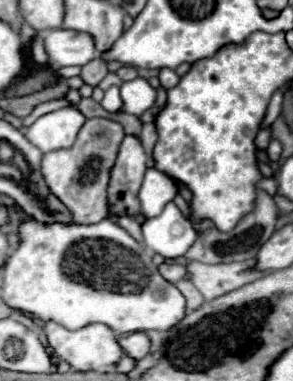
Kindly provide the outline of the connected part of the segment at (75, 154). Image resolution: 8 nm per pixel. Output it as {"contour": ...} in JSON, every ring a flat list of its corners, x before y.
{"contour":[[90,118,82,126,74,148,54,150,42,158,42,176,48,190,72,212,72,220,78,224,94,224,108,216,108,182,114,168,118,148,124,138,124,128,108,118]]}

